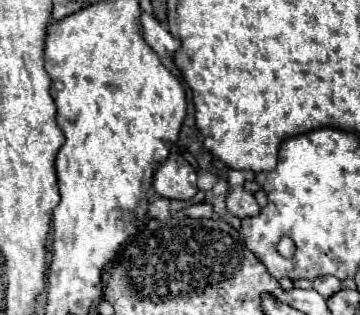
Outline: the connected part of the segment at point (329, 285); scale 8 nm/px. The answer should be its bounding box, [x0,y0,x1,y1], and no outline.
[313,277,341,299]

